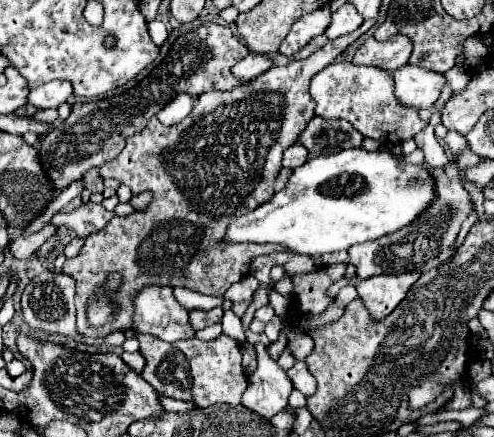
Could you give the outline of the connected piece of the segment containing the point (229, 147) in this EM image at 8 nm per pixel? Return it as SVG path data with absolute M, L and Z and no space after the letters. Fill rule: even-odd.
M364 21L360 29L336 41L328 41L322 49L318 49L308 59L288 63L286 67L272 67L262 75L258 75L256 79L234 87L232 91L202 93L196 99L190 115L178 125L164 127L156 117L152 117L140 133L126 139L126 147L120 151L120 155L108 165L100 167L100 177L118 179L120 183L130 187L134 195L150 191L152 203L142 213L112 219L102 231L86 239L78 257L68 259L64 263L62 273L72 275L78 285L76 309L78 309L78 321L82 321L78 323L78 331L82 335L104 337L116 329L126 331L132 317L132 293L136 293L136 289L144 285L156 283L156 285L170 285L170 287L188 287L196 293L224 297L224 293L230 289L232 283L248 275L248 261L252 257L278 251L274 245L252 245L252 243L220 245L220 237L224 235L224 229L228 229L228 223L232 219L240 217L246 211L252 211L256 205L272 197L274 191L272 183L282 167L280 161L284 149L296 143L306 123L314 117L316 103L308 93L310 79L326 65L330 65L334 57L338 57L350 43L354 43L360 35L364 35L372 25L374 21ZM108 273L122 275L122 287L114 295L116 297L114 303L120 307L120 313L116 315L114 321L108 321L104 327L90 327L82 311L88 307L88 299L96 293L98 283L106 281Z

